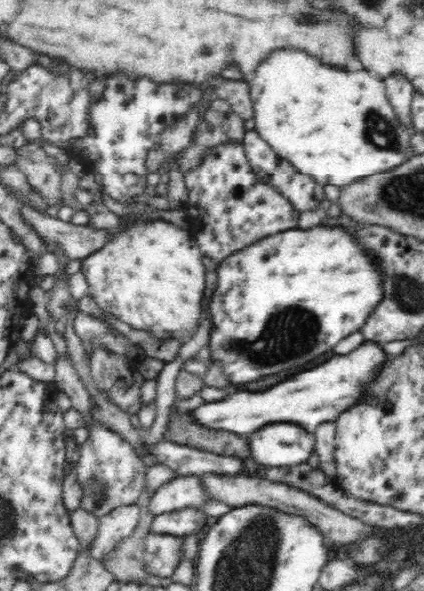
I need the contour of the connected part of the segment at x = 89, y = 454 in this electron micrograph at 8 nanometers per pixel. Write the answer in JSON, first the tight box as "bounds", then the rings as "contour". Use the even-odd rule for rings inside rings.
{"bounds":[75,420,146,517],"contour":[[[89,420],[87,428],[90,436],[80,447],[80,460],[75,470],[84,491],[80,507],[100,517],[119,506],[137,503],[146,482],[141,457],[121,436],[110,432],[100,422],[93,424]]]}

